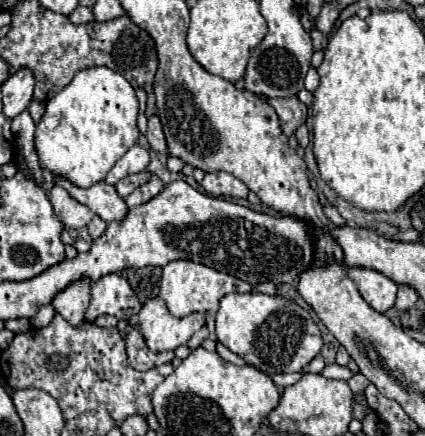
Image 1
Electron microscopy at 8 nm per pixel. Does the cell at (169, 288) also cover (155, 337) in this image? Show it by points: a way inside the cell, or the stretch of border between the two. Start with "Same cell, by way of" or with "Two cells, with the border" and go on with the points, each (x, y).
Two cells, with the border (159, 297), (166, 302), (170, 314), (176, 318), (183, 318), (194, 312), (205, 313)

